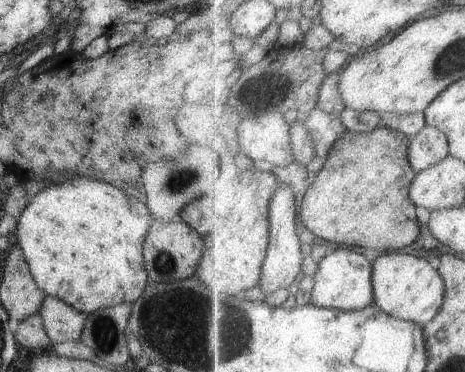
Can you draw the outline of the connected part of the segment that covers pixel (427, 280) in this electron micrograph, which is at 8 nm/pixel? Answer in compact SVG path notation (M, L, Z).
M385 252L374 262L376 304L385 312L400 319L416 322L426 327L442 311L447 298L447 284L440 269L433 268L430 260L407 253Z

